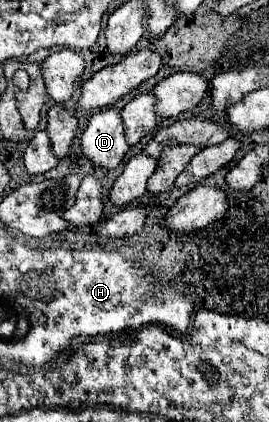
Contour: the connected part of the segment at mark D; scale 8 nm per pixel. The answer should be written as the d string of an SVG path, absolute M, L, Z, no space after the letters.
M107 107L95 113L81 137L83 153L99 167L117 167L125 157L129 143L121 125L121 109Z

